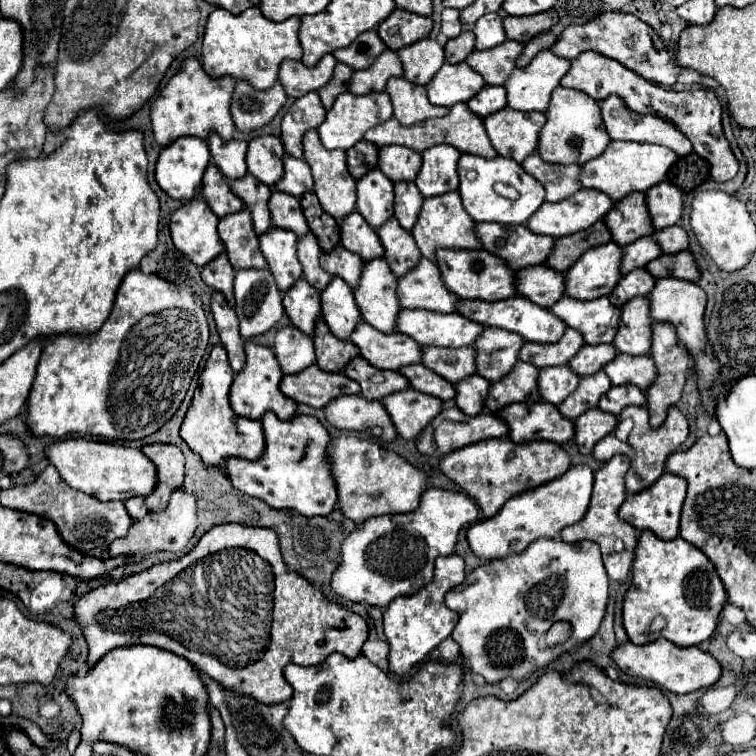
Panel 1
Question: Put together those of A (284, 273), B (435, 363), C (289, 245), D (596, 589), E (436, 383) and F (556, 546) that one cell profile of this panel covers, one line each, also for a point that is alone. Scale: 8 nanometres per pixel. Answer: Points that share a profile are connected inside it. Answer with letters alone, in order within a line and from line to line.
A C
B
D F
E

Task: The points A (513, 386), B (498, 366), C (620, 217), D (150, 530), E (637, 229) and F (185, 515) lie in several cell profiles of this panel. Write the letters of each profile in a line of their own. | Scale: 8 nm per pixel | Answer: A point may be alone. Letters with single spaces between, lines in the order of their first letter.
A
B
C E
D F

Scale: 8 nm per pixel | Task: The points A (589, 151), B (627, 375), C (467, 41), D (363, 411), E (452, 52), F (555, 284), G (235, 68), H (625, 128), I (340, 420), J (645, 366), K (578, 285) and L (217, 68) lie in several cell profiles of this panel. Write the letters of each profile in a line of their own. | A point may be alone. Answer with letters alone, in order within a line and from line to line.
A
B J
C E
D I
F
G L
H
K

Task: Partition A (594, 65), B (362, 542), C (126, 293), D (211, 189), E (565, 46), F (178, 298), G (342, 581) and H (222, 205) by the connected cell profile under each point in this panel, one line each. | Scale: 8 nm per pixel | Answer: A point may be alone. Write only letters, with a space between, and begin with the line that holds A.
A
B G
C F
D H
E

